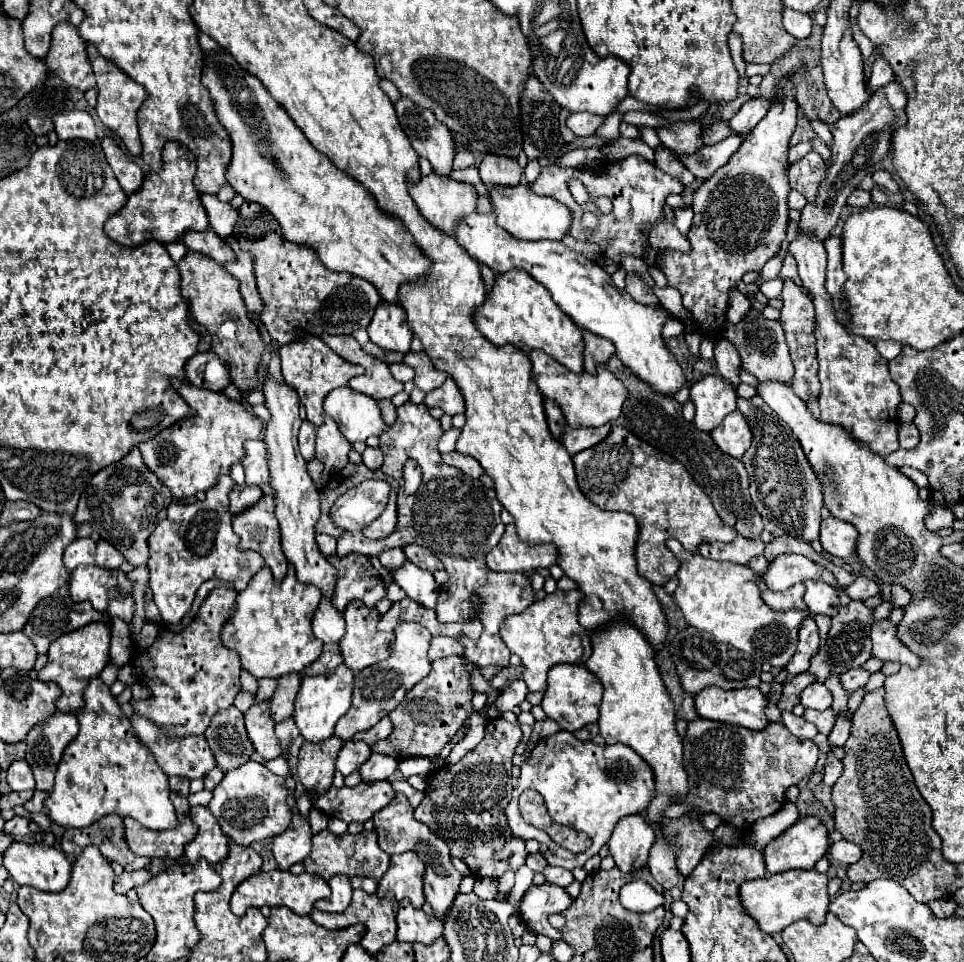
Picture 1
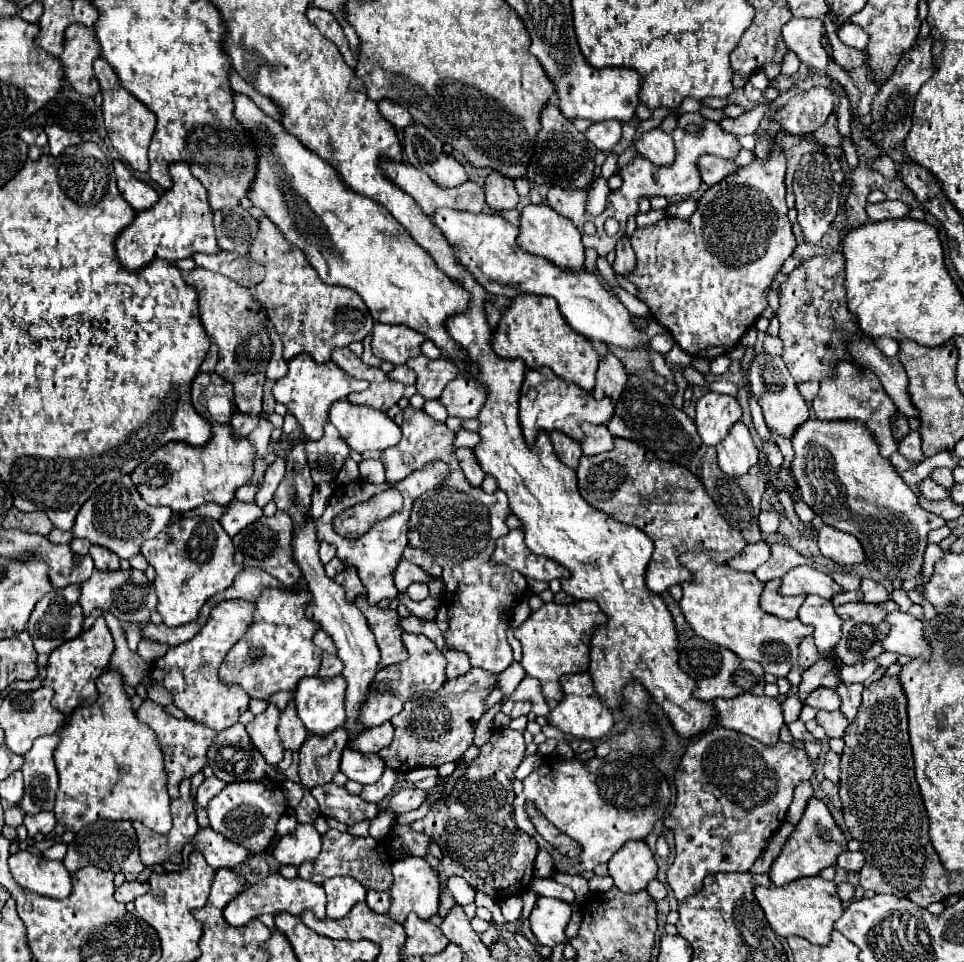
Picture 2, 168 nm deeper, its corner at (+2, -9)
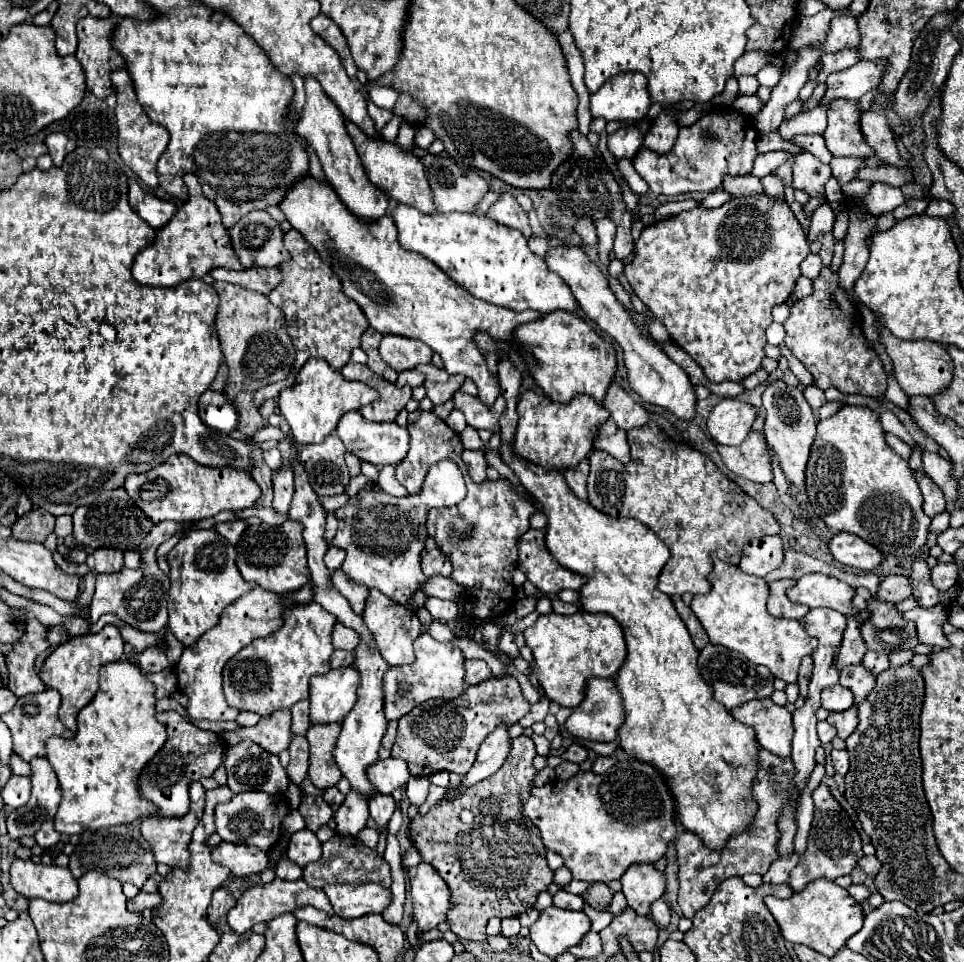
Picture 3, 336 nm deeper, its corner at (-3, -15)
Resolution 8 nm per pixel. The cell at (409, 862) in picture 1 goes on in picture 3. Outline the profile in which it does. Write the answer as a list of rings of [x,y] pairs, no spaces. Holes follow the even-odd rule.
[[[421,862],[409,870],[411,900],[413,900],[413,922],[427,932],[441,924],[449,910],[449,888],[431,864]]]

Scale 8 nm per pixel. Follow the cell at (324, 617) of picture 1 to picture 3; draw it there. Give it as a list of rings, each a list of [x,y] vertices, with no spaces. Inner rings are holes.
[[[335,624],[335,630],[333,630],[333,636],[331,636],[331,644],[335,650],[353,650],[359,642],[359,634],[343,624]]]

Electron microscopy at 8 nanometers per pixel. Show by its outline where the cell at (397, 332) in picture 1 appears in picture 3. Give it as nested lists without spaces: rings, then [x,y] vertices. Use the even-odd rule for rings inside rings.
[[[387,334],[381,340],[379,354],[395,372],[403,372],[415,368],[417,364],[429,364],[433,350],[427,348],[427,344],[423,342]]]

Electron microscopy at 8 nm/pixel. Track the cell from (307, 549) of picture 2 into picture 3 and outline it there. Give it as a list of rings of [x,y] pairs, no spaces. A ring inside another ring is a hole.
[[[363,640],[357,644],[353,652],[355,652],[353,668],[359,672],[361,682],[357,688],[357,702],[343,720],[343,728],[335,746],[335,762],[341,774],[351,782],[351,786],[369,798],[375,794],[375,788],[369,784],[365,770],[369,764],[377,760],[377,750],[381,748],[381,738],[387,728],[387,718],[383,714],[383,674],[387,672],[389,664],[383,660],[377,648],[371,648]]]

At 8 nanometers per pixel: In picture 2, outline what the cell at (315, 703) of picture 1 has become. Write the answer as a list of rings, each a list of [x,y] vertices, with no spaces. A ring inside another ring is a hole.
[[[302,678],[296,690],[296,710],[310,734],[330,734],[346,720],[344,712],[346,680],[334,678]]]

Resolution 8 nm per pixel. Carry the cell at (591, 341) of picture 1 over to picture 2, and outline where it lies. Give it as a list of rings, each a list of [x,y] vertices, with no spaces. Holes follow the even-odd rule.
[[[604,354],[600,360],[600,368],[596,372],[596,388],[594,398],[610,398],[614,404],[620,400],[620,394],[624,392],[624,386],[628,382],[628,374],[620,360],[614,354]]]

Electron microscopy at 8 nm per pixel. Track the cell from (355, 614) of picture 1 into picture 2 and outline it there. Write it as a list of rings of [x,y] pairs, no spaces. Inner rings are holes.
[[[360,596],[356,600],[356,606],[366,614],[370,630],[376,636],[378,648],[382,652],[380,666],[384,668],[384,666],[400,664],[402,660],[406,660],[408,658],[408,650],[406,650],[406,646],[402,644],[402,638],[400,638],[404,630],[400,628],[398,612],[392,610],[392,608],[382,610],[378,606],[372,606],[366,596]]]

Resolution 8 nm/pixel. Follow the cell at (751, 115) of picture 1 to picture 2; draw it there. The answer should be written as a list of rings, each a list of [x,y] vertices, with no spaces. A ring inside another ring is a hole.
[[[814,86],[792,98],[776,112],[780,126],[792,134],[808,134],[822,126],[834,110],[836,96],[826,86]]]

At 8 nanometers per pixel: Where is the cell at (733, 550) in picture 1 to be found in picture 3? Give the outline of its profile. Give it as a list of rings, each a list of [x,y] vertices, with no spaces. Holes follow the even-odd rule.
[[[763,536],[743,548],[739,568],[747,574],[765,576],[775,570],[783,560],[783,546],[779,536]]]

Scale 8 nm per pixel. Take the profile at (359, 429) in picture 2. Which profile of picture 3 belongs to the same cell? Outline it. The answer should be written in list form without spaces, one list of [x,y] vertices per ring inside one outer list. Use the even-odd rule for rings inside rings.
[[[347,412],[339,424],[337,424],[337,434],[343,440],[347,452],[355,454],[361,460],[367,460],[375,466],[385,466],[385,464],[399,464],[407,450],[409,450],[409,432],[395,422],[367,422],[359,412]]]

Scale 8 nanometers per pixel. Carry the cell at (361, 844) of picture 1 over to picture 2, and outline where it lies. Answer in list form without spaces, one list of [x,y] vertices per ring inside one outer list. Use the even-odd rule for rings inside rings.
[[[328,830],[322,836],[322,852],[320,856],[312,862],[304,862],[298,866],[298,876],[304,880],[310,880],[314,884],[322,884],[328,878],[334,876],[352,876],[356,878],[366,890],[388,890],[392,886],[392,872],[390,872],[390,858],[380,842],[374,838],[354,838],[348,832],[338,832],[338,830]]]

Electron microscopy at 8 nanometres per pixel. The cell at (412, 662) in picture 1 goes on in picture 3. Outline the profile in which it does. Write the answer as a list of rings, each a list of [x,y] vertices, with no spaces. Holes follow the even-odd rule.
[[[421,634],[415,642],[415,662],[409,666],[393,666],[383,676],[383,692],[385,692],[385,716],[387,720],[399,720],[413,706],[431,700],[431,698],[455,698],[465,690],[463,682],[463,654],[451,642],[437,642],[429,634]]]

